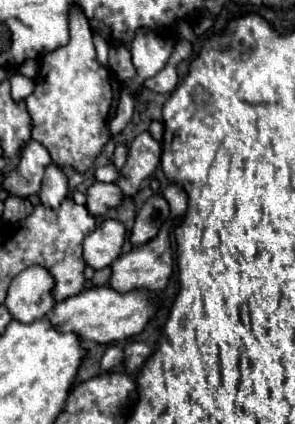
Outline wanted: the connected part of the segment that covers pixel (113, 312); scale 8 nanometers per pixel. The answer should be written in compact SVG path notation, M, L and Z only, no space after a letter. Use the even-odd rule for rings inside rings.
M102 286L102 288L82 290L76 296L56 302L50 314L50 324L60 332L76 334L82 342L92 340L98 344L108 344L142 332L142 328L152 316L154 316L154 304L148 300L144 290L132 290L132 292L120 294L110 286Z

